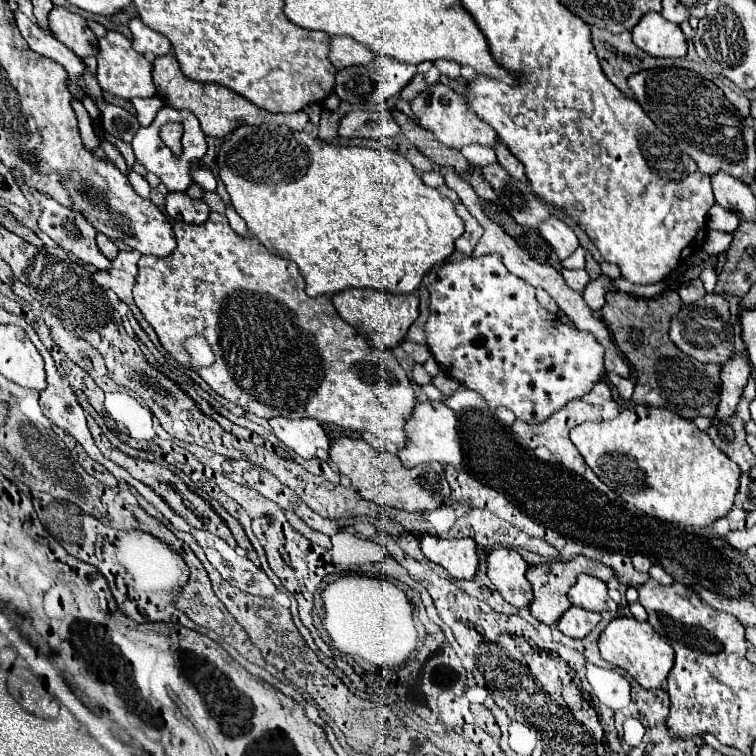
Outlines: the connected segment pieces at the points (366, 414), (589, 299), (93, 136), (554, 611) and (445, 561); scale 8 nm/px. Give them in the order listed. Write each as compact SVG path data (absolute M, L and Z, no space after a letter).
M211 213L203 225L175 221L173 231L177 237L173 255L165 259L143 255L139 259L133 299L155 329L161 345L181 365L189 363L181 343L187 337L203 337L215 353L215 363L209 367L195 367L195 371L217 395L245 411L265 419L279 415L289 419L313 417L349 431L371 431L397 449L407 445L405 421L413 415L417 397L405 369L391 351L369 347L357 329L335 313L337 309L329 297L309 297L305 293L305 281L293 261L273 255L255 237L241 239L221 213Z
M601 275L599 279L591 281L587 285L587 289L583 291L583 297L585 297L585 303L589 305L589 309L601 309L605 305L605 293L607 291L613 291L609 277Z
M73 99L73 109L77 113L77 121L79 121L79 129L81 129L81 139L83 139L83 145L87 151L93 151L93 149L99 149L101 147L101 141L97 141L97 133L93 129L93 123L89 119L89 113L87 109L83 107L81 101Z
M575 557L571 561L553 561L553 563L531 567L527 577L533 585L535 599L531 601L529 611L539 623L545 623L549 627L557 627L557 621L561 619L561 613L565 613L565 609L569 609L569 607L565 607L565 593L569 591L569 587L573 585L573 581L579 573L601 573L603 581L609 581L613 577L613 571L609 567L605 567L597 561L589 561L587 557Z
M423 535L421 549L429 561L447 569L453 579L473 579L477 573L479 553L471 537L439 539L435 535Z

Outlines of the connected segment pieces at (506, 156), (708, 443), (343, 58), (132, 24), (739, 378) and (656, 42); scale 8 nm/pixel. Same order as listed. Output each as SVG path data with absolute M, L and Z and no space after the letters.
M501 143L497 149L495 149L495 153L497 153L497 161L501 163L501 167L513 177L513 179L517 179L517 181L527 181L527 177L525 177L525 169L523 169L523 165L521 165L521 161Z
M651 405L627 407L611 421L581 423L573 427L569 437L583 455L585 463L609 489L651 517L698 531L703 527L711 527L733 507L741 475L737 463L733 463L721 449L717 449L713 439L699 431L693 421L677 417L667 409L657 409Z
M333 37L331 39L331 53L329 59L337 69L345 69L351 65L369 65L379 55L373 53L373 49L365 49L359 41L353 41L349 37Z
M139 15L131 17L129 21L129 29L133 33L133 49L149 59L155 59L155 57L161 57L161 55L167 55L171 51L171 43L169 39L163 37L163 33L155 33L153 29L149 29L141 19Z
M733 355L729 363L721 365L721 403L717 409L717 419L725 421L725 417L733 417L737 413L739 399L743 395L743 387L751 375L749 363L741 355Z
M647 13L633 27L633 41L653 57L685 57L687 39L677 23L667 21L661 13Z

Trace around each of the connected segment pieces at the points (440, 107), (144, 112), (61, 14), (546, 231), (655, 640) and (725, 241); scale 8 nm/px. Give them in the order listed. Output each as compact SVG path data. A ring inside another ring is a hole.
M443 83L431 85L417 99L413 99L411 109L413 109L419 125L429 129L447 147L461 149L465 145L485 145L485 147L495 149L501 143L497 133L469 109L469 103L465 101L465 97L455 93L449 85L443 85Z
M159 97L151 99L133 99L133 107L137 109L137 119L143 127L149 127L155 119L155 113L163 107L163 101Z
M53 7L49 13L49 25L55 37L79 57L97 53L97 37L89 29L85 17L75 15L65 7Z
M549 217L545 223L541 223L539 231L551 243L551 247L555 249L561 261L573 255L573 251L579 247L575 231L567 223L563 223L559 217Z
M633 617L613 619L599 637L599 651L607 663L625 669L645 689L659 689L665 685L665 679L673 667L675 657L673 647L665 643L647 621L641 623Z
M707 231L707 237L705 237L705 245L703 249L709 253L709 255L719 255L723 253L733 241L733 233L717 233L717 231Z

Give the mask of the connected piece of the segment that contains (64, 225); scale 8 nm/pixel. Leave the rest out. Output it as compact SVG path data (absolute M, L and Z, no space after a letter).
M29 189L29 193L35 193L43 205L43 215L39 217L39 229L43 233L47 233L57 245L73 253L83 263L99 269L111 267L111 261L95 245L93 225L79 211L69 211L65 205L41 195L37 189Z

